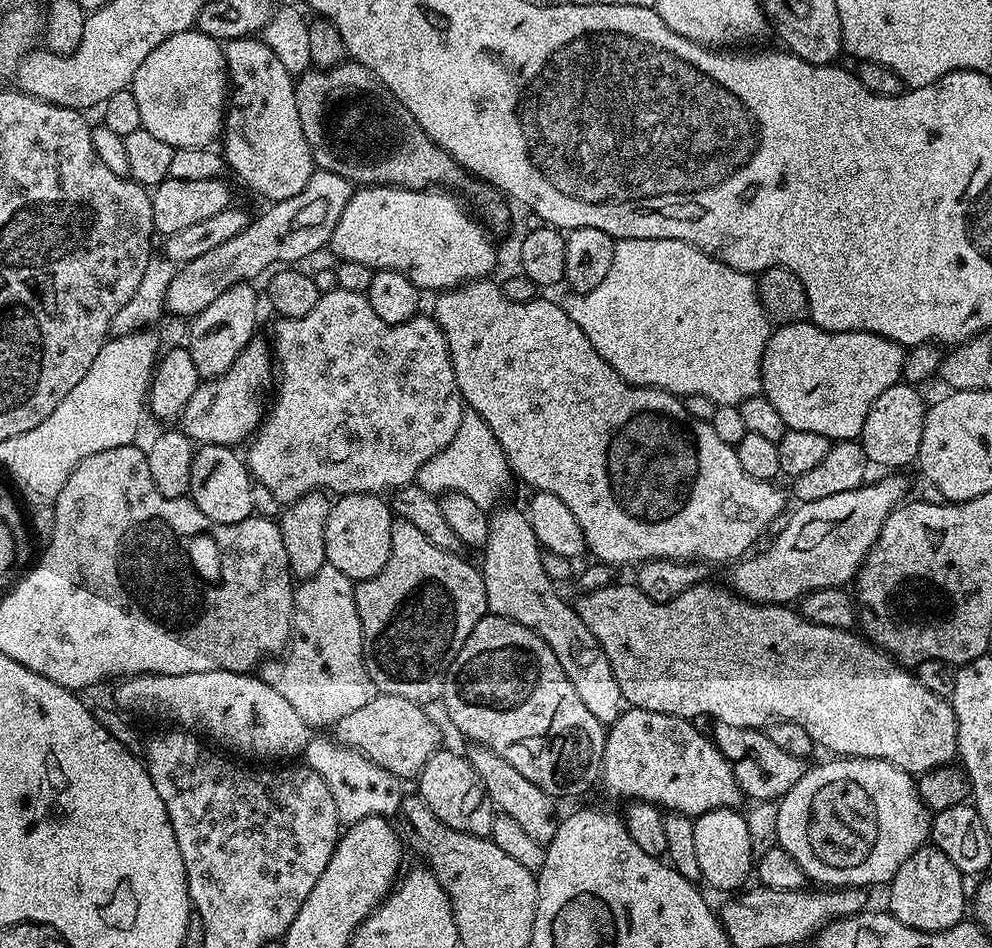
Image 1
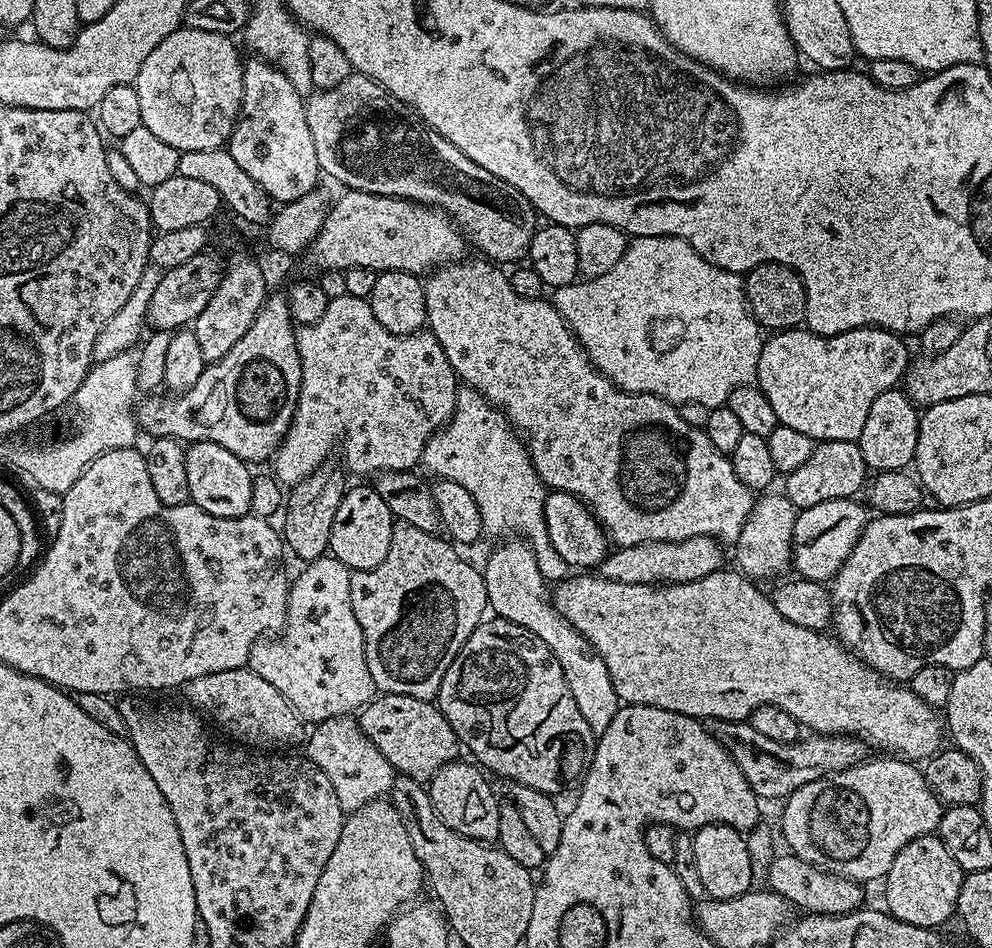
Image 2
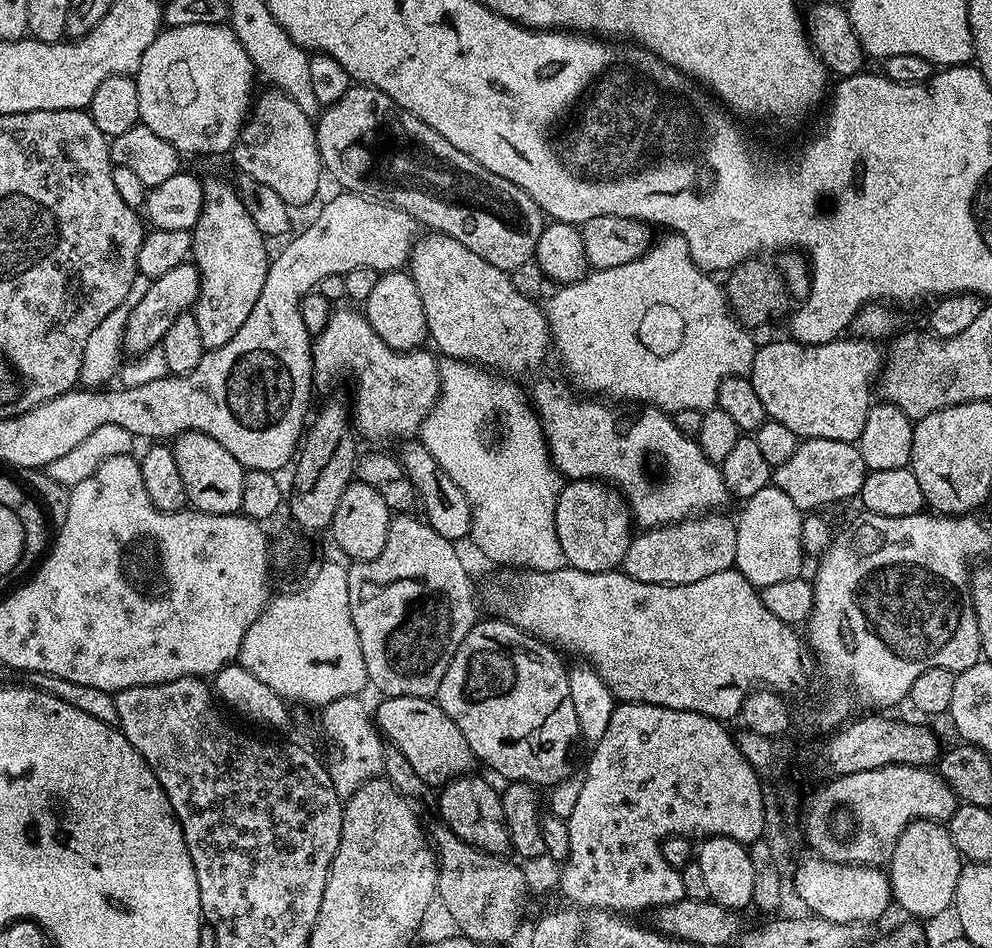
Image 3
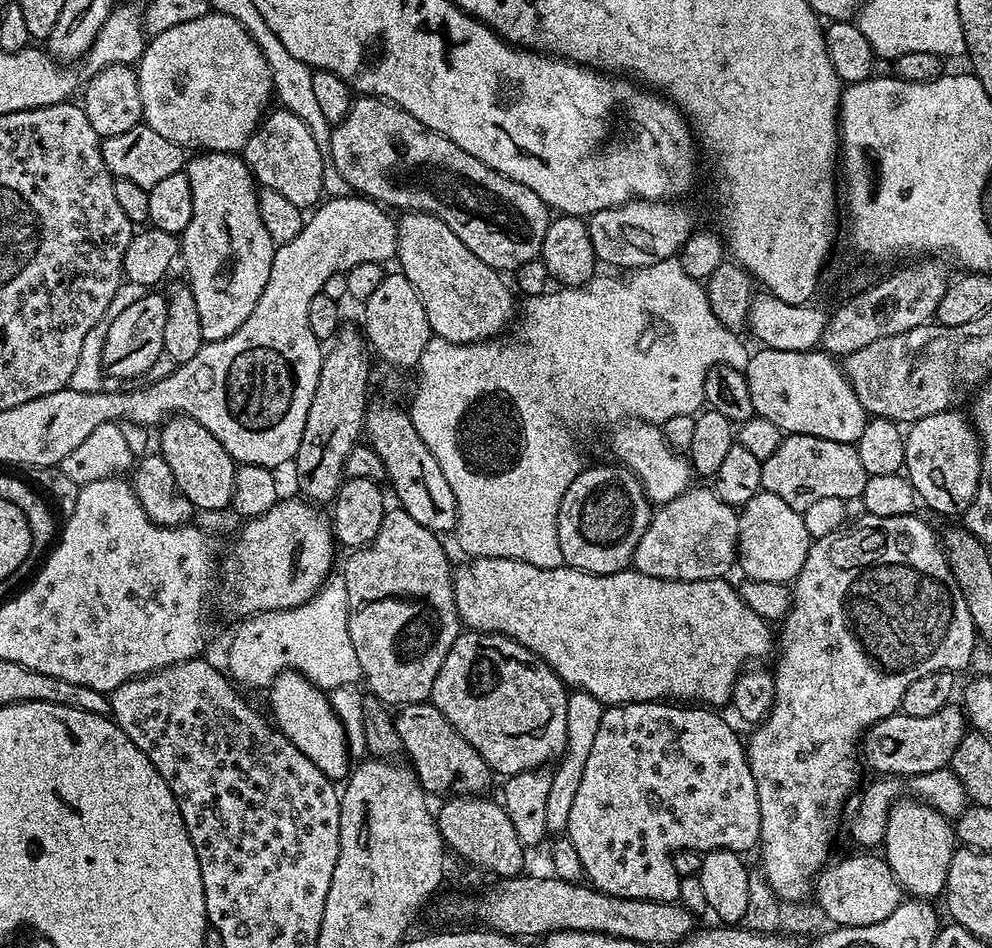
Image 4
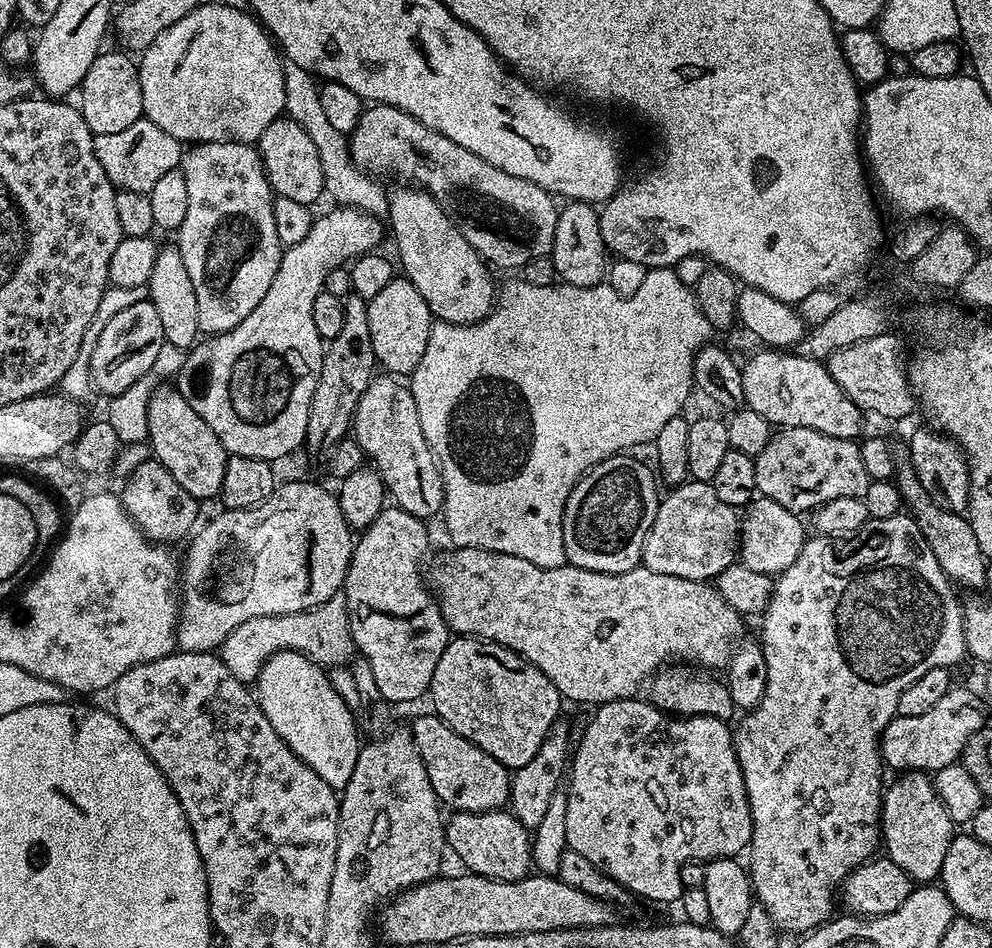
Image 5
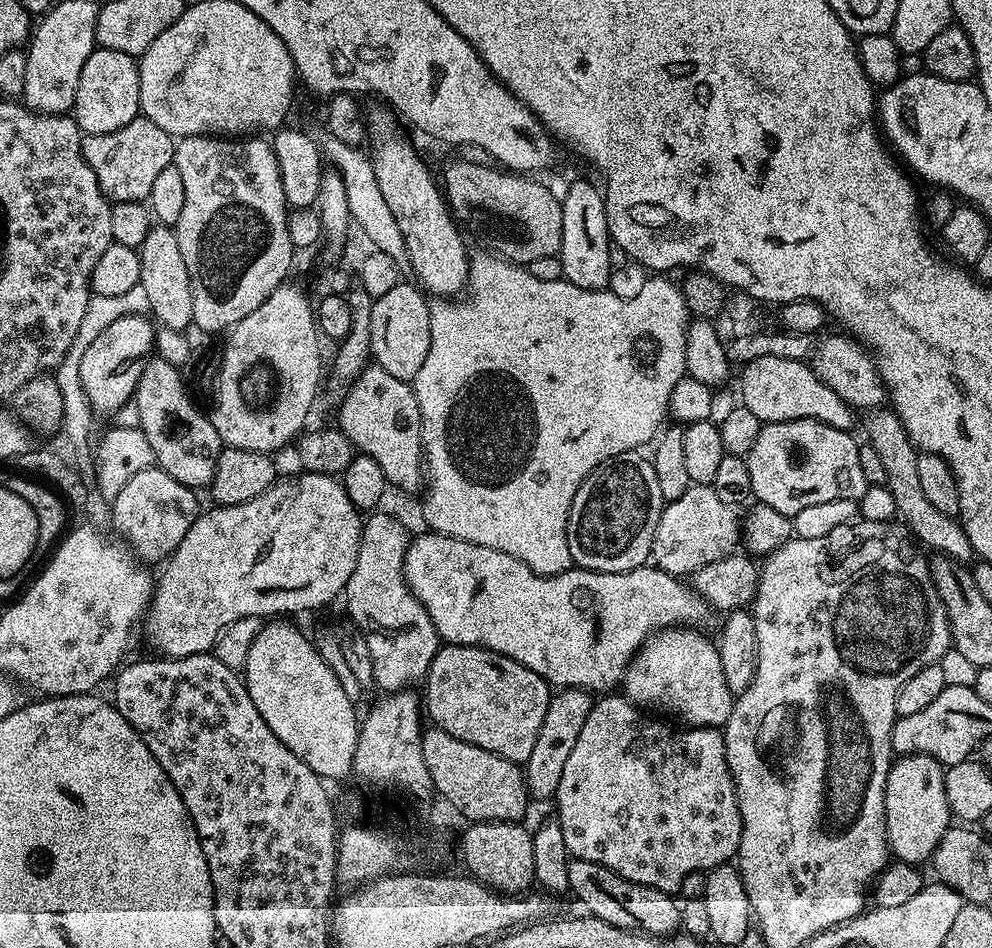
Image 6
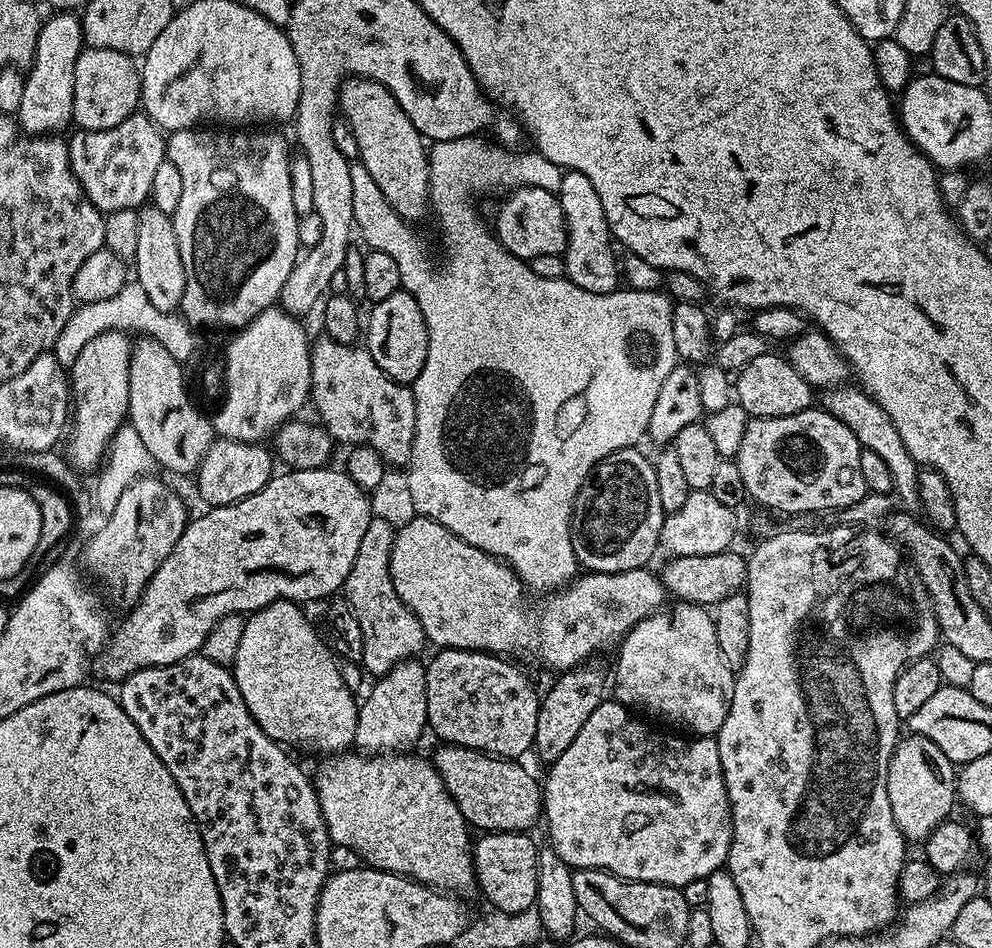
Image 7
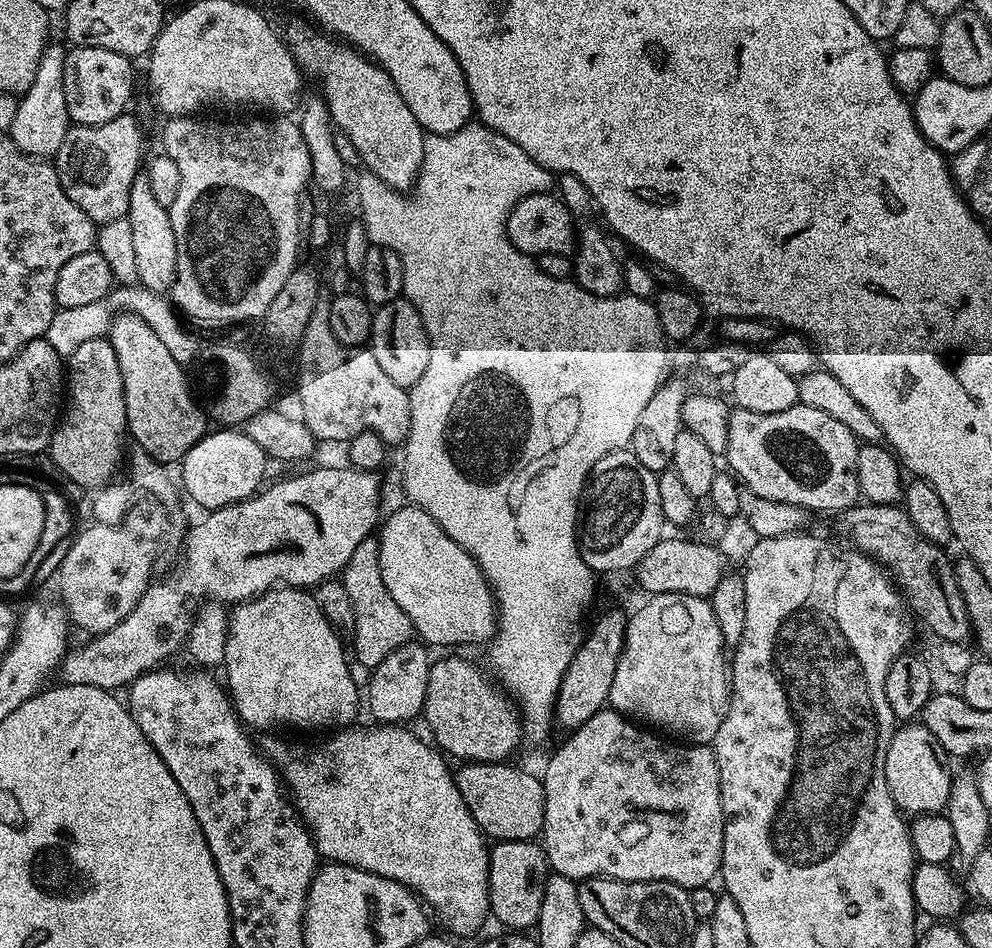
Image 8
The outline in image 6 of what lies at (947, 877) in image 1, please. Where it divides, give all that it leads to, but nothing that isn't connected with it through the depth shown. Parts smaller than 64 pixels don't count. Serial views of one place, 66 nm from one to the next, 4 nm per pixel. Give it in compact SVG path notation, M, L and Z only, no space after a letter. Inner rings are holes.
M910 753L893 759L886 778L884 813L891 855L907 864L924 866L931 861L938 842L954 817L946 798L945 765L925 753Z

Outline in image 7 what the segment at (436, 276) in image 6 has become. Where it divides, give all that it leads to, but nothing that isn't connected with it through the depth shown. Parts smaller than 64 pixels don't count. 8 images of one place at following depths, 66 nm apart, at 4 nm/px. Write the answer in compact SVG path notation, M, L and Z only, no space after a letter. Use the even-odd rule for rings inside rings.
M349 78L344 81L338 93L338 108L343 119L347 120L349 126L354 130L354 138L358 138L359 163L364 165L364 169L374 178L378 190L390 202L390 206L400 215L400 219L405 222L420 220L430 212L430 156L426 151L425 137L420 135L420 131L406 118L406 110L398 106L398 98L388 89L386 84L379 84L367 78Z

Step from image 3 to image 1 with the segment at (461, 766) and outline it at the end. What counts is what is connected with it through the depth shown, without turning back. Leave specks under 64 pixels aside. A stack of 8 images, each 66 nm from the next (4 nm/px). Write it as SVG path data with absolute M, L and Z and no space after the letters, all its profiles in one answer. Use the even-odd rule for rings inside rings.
M377 694L366 706L346 714L334 726L334 736L339 743L348 748L355 748L367 759L372 760L383 770L389 771L408 782L408 779L419 777L424 763L437 751L436 728L432 720L423 712L415 700L401 696Z

